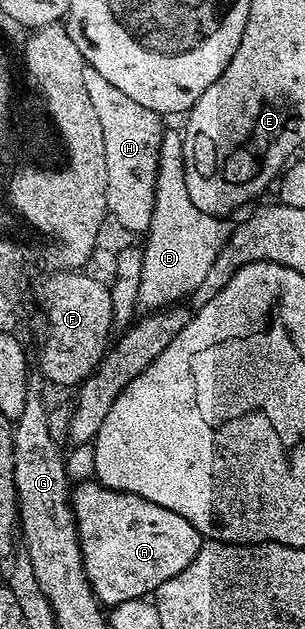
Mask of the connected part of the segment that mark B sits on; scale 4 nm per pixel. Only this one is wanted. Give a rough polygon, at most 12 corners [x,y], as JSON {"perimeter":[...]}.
{"perimeter":[[165,128],[139,304],[200,286],[230,225],[198,211],[183,132]]}

